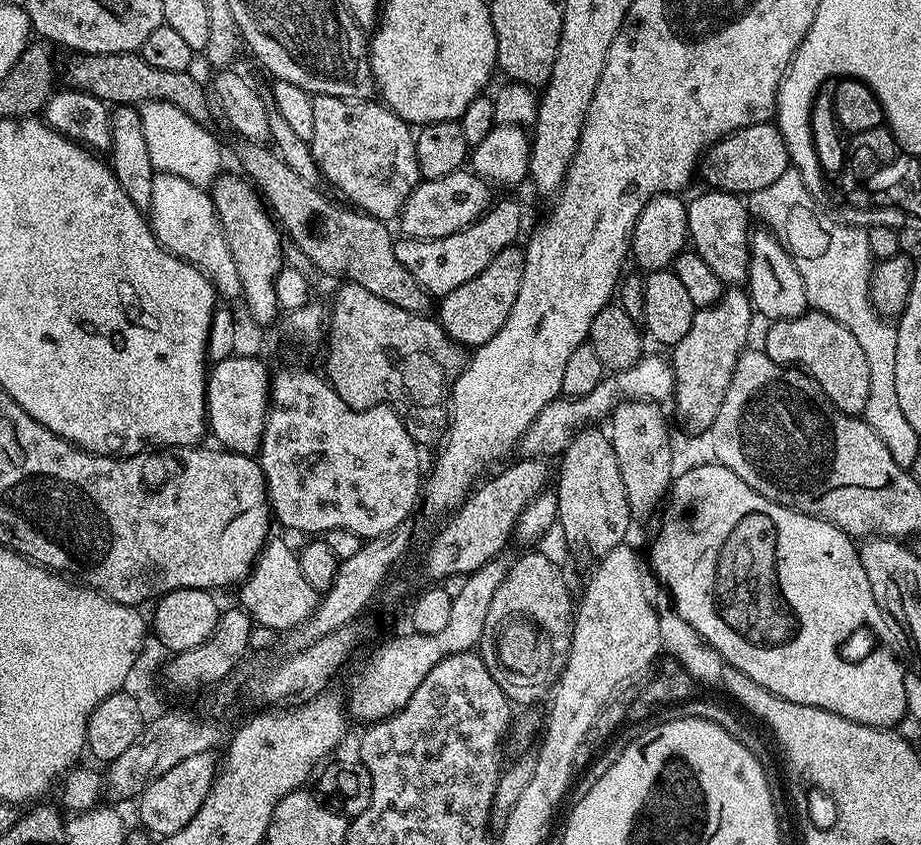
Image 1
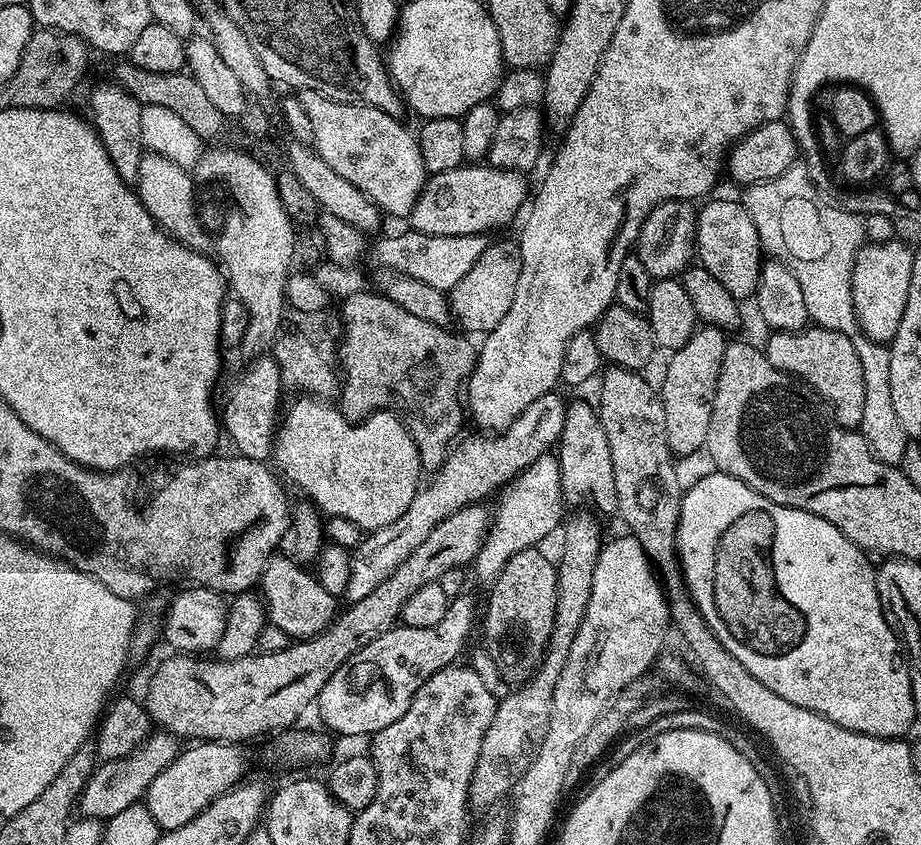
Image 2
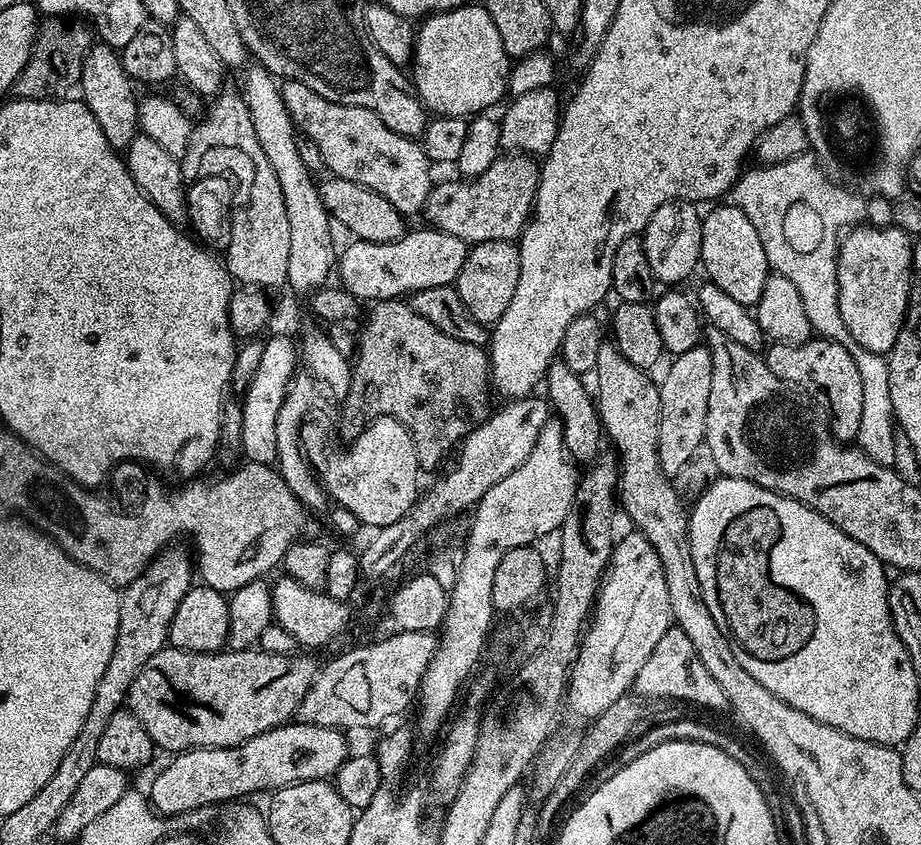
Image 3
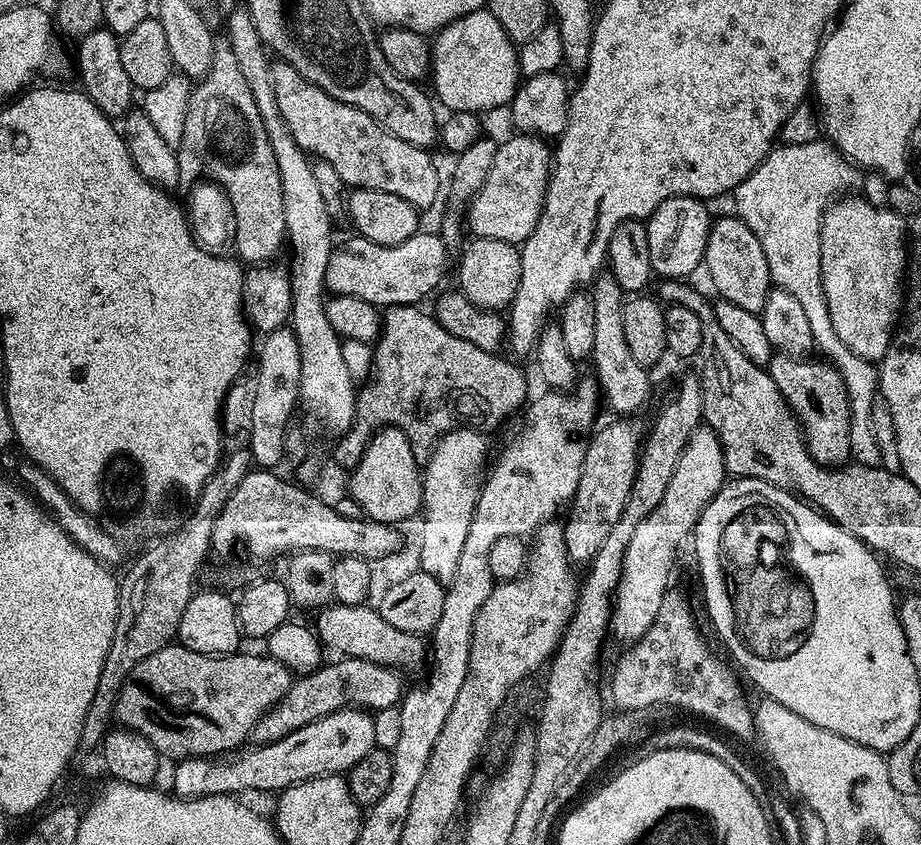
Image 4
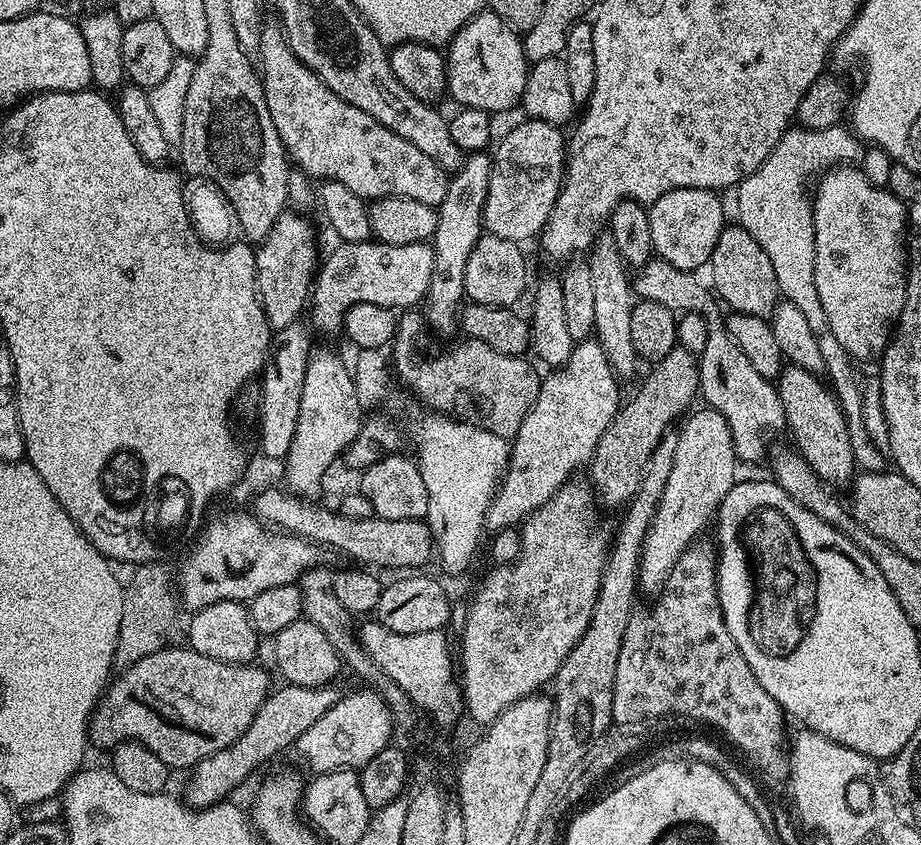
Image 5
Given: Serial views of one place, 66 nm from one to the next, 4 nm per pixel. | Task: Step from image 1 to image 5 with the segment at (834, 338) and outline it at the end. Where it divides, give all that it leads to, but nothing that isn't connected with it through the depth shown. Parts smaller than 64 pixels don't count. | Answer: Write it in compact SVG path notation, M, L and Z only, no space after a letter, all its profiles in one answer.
M788 366L781 371L778 377L778 391L780 400L784 404L784 422L787 431L792 431L793 442L791 441L791 443L794 445L795 451L800 453L801 458L812 467L814 474L818 474L818 478L822 482L833 482L832 480L848 482L853 479L857 467L854 462L854 454L850 450L850 434L844 421L844 412L841 410L839 402L836 401L831 387L827 383L822 384L819 380L817 375L802 368Z

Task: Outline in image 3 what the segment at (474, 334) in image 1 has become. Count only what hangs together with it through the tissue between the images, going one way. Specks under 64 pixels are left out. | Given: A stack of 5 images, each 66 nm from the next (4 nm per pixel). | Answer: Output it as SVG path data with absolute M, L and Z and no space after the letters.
M495 240L471 245L454 285L458 290L458 298L479 324L495 326L502 314L506 314L506 306L510 306L510 301L514 299L514 290L518 290L518 274L521 270L520 250L513 241Z

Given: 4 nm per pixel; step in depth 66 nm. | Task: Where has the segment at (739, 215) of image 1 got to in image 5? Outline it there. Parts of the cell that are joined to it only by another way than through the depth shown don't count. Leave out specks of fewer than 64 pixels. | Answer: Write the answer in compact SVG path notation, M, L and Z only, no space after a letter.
M725 227L714 247L710 261L711 268L711 287L725 305L729 304L727 307L731 311L765 318L771 317L781 299L780 287L778 278L774 274L774 266L770 266L770 258L766 258L766 250L760 240L751 236L742 227Z

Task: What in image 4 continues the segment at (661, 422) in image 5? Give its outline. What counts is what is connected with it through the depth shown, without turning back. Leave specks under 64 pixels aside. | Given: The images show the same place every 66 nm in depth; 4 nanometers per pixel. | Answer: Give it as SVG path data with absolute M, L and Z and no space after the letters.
M627 419L613 421L605 428L597 427L591 433L592 441L587 441L582 458L582 478L578 478L578 490L570 501L572 513L568 520L563 521L568 558L576 566L587 565L602 550L610 530L614 530L614 522L622 518L626 498L630 498L630 490L636 481L636 468L640 465L642 453L642 432Z

